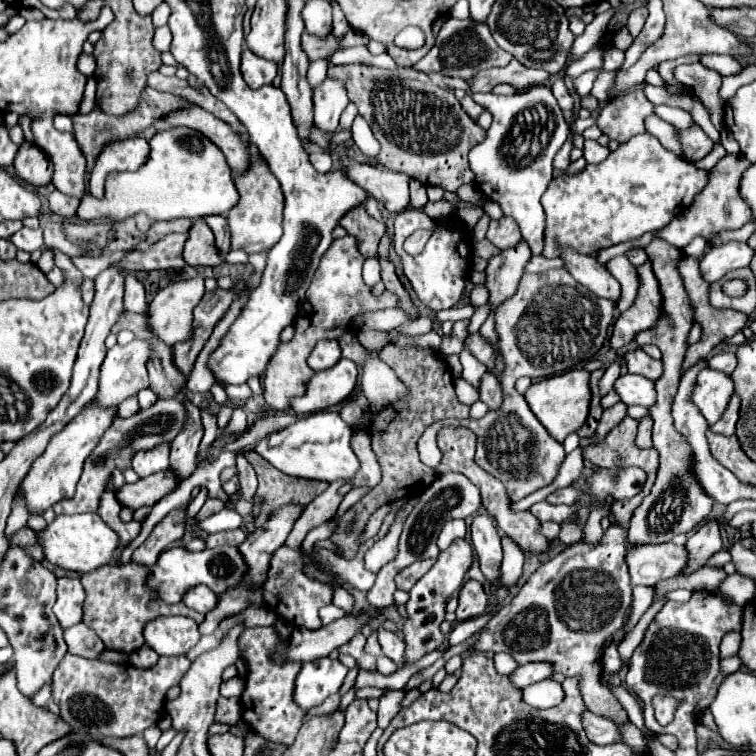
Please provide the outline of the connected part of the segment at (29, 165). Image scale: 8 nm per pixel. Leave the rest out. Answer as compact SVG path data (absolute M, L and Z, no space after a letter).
M24 142L16 154L14 170L20 180L32 184L32 186L46 186L52 182L54 168L50 166L48 156L34 144Z

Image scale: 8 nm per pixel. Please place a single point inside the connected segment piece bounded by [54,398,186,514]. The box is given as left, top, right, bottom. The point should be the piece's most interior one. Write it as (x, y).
(163, 420)

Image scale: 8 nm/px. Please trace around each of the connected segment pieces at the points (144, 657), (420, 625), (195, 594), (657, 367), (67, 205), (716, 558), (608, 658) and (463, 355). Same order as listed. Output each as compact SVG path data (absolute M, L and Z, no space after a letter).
M144 644L140 650L130 654L130 664L136 668L152 668L158 662L158 658L160 656L148 644Z
M464 538L454 540L454 544L450 544L446 550L440 552L434 566L410 590L410 600L406 602L408 622L404 624L404 642L406 642L408 664L416 662L418 658L422 658L424 654L428 654L432 650L438 650L446 642L446 636L440 632L440 624L446 614L444 606L446 606L446 600L462 586L464 574L468 572L472 558L474 558L472 546Z
M196 586L196 588L186 592L182 602L188 608L194 608L194 610L206 614L206 612L210 612L210 608L214 608L214 604L218 602L218 596L212 590L208 590L206 586Z
M640 348L626 352L626 362L628 362L628 372L632 374L640 374L650 380L658 380L658 376L662 376L662 360L650 358Z
M54 190L50 196L48 196L48 204L50 204L50 210L58 216L64 216L64 218L72 218L76 214L76 208L80 204L80 198L74 198L74 196L66 196L58 190Z
M722 549L718 553L714 554L706 563L708 567L723 567L727 562L731 562L731 554L729 550Z
M610 644L608 648L606 648L606 652L604 652L606 656L604 656L604 672L602 672L602 682L604 682L604 686L610 686L610 674L612 672L618 672L620 670L620 666L622 666L622 660L620 660L620 654L618 654L618 648L616 648L616 644Z
M468 350L460 352L460 362L462 362L462 378L466 382L470 382L474 388L480 388L480 380L486 374L486 366L482 362L478 362Z

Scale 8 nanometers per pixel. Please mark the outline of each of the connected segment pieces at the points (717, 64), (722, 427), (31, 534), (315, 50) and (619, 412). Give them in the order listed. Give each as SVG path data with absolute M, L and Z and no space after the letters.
M700 54L700 64L706 68L716 68L722 76L736 74L744 68L732 56L726 56L726 54Z
M732 396L730 404L728 404L728 408L726 408L726 412L724 412L724 416L722 416L716 424L712 424L712 426L710 426L710 430L712 430L712 432L716 432L716 434L732 436L732 434L734 434L734 430L736 430L738 408L740 408L740 400L738 400L738 396Z
M22 528L18 534L14 534L12 546L22 546L26 552L30 552L34 558L42 558L42 548L38 548L38 534L32 528Z
M306 32L306 34L302 34L302 48L308 54L310 62L314 62L318 58L326 58L332 50L338 50L340 48L340 38L330 34L330 36L326 36L326 40L322 40L320 36L310 36Z
M618 402L618 404L614 404L612 408L606 408L604 414L602 414L602 420L600 420L600 424L598 424L598 430L596 430L598 440L602 440L602 438L622 420L622 416L626 416L626 404Z

